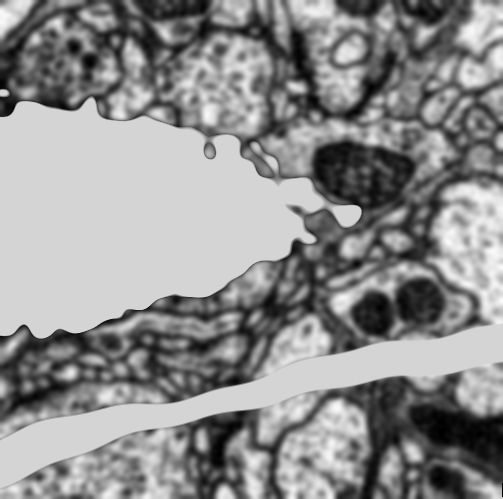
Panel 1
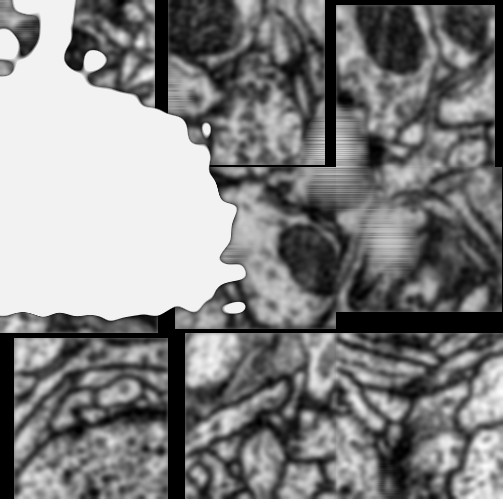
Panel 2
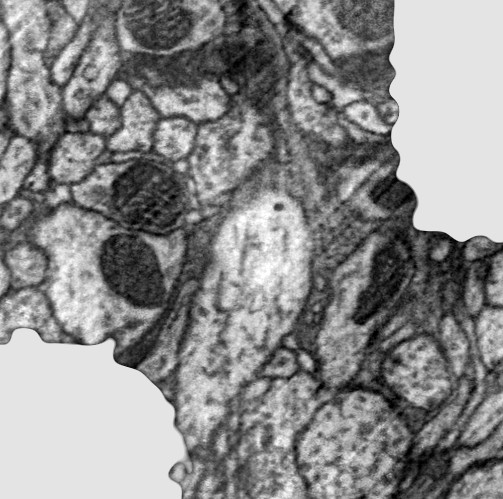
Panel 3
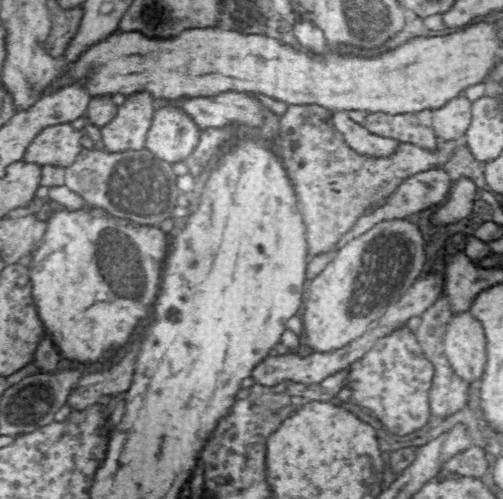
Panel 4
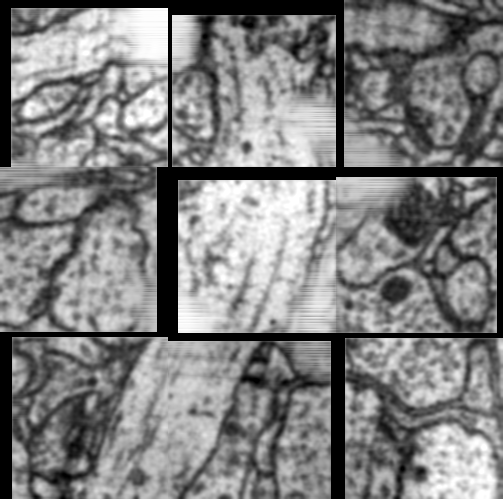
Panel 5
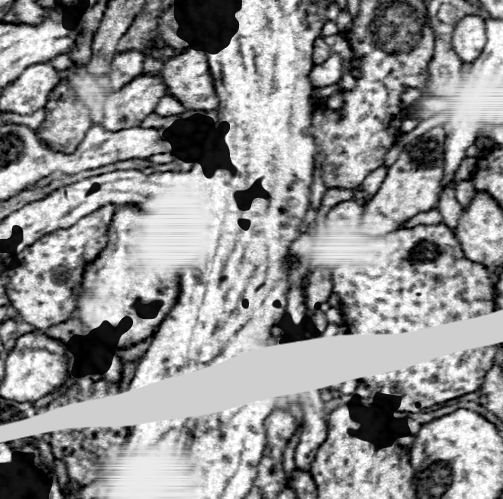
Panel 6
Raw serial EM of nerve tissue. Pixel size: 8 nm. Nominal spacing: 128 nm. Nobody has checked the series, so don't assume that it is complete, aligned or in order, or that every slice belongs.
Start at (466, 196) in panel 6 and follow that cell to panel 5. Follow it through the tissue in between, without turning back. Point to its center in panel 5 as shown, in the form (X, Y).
(445, 261)

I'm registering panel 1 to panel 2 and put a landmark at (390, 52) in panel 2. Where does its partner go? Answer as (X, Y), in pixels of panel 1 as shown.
(357, 8)

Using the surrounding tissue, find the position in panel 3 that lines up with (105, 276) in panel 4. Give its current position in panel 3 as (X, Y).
(123, 286)

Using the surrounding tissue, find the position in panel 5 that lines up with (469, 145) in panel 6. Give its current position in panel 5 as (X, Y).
(458, 189)

